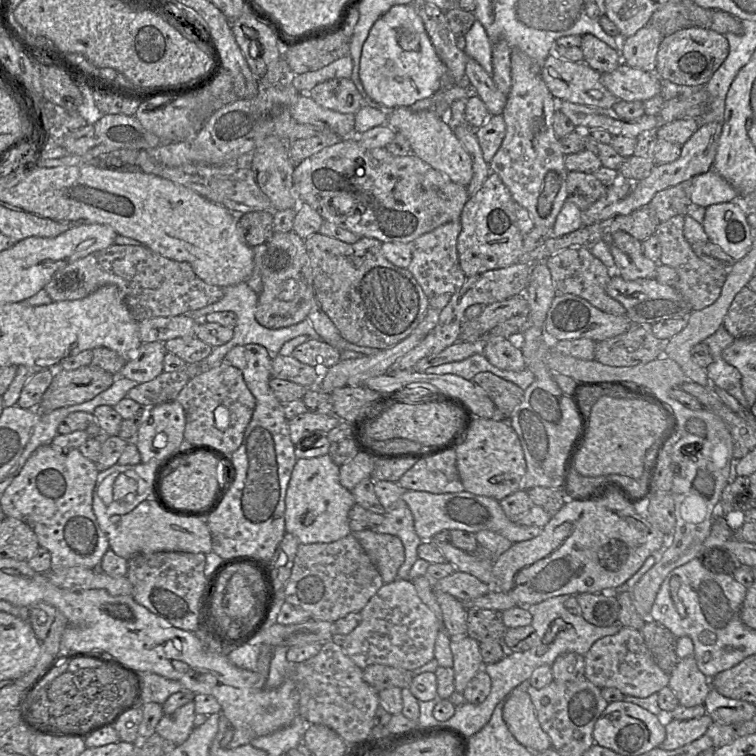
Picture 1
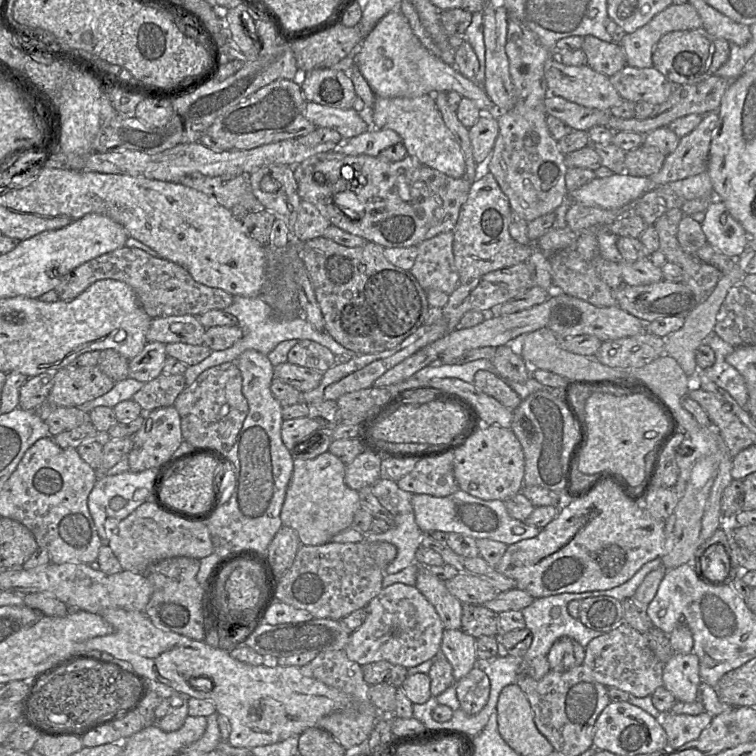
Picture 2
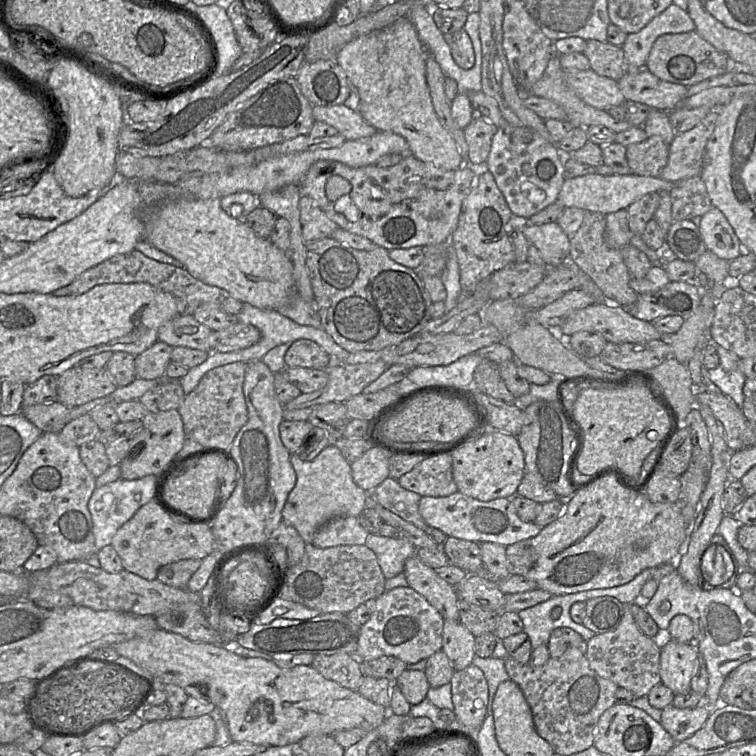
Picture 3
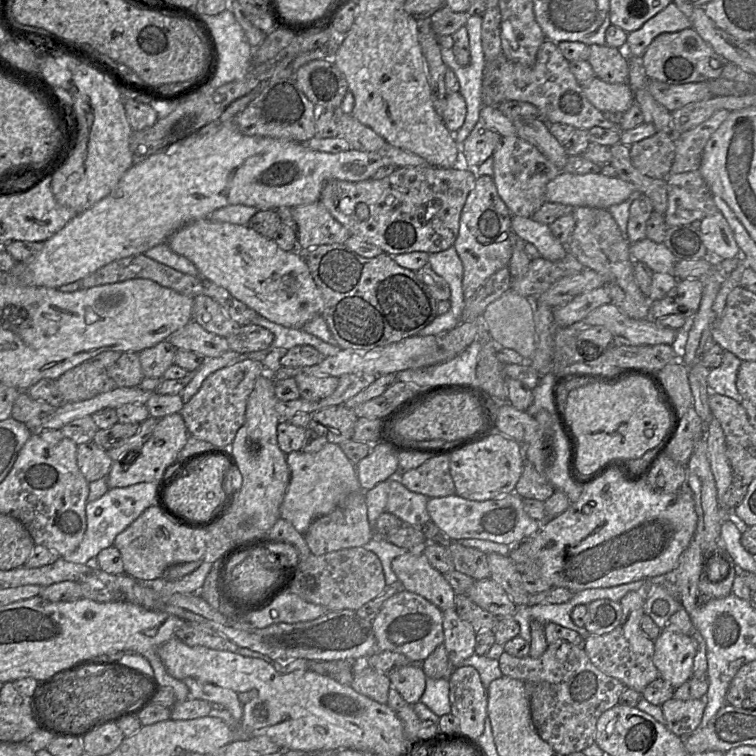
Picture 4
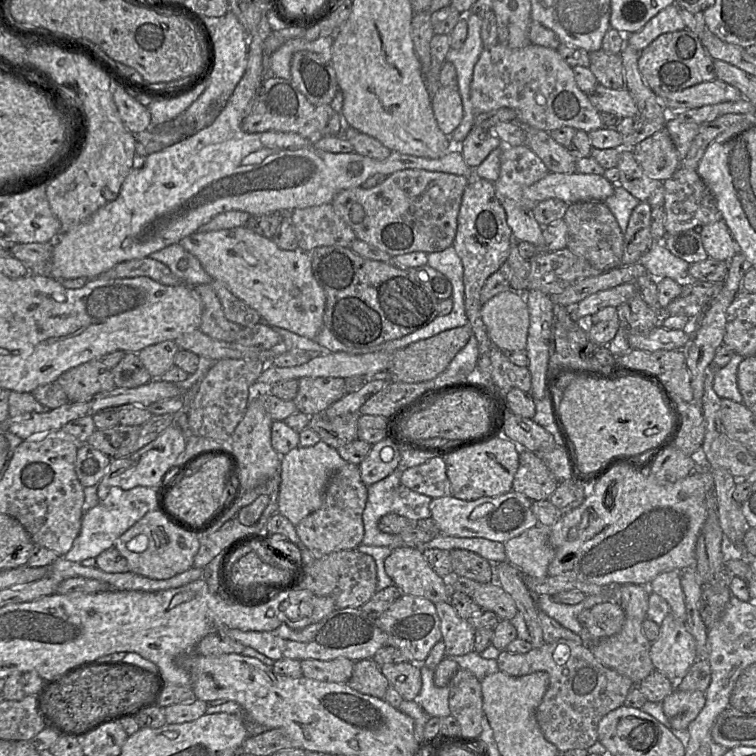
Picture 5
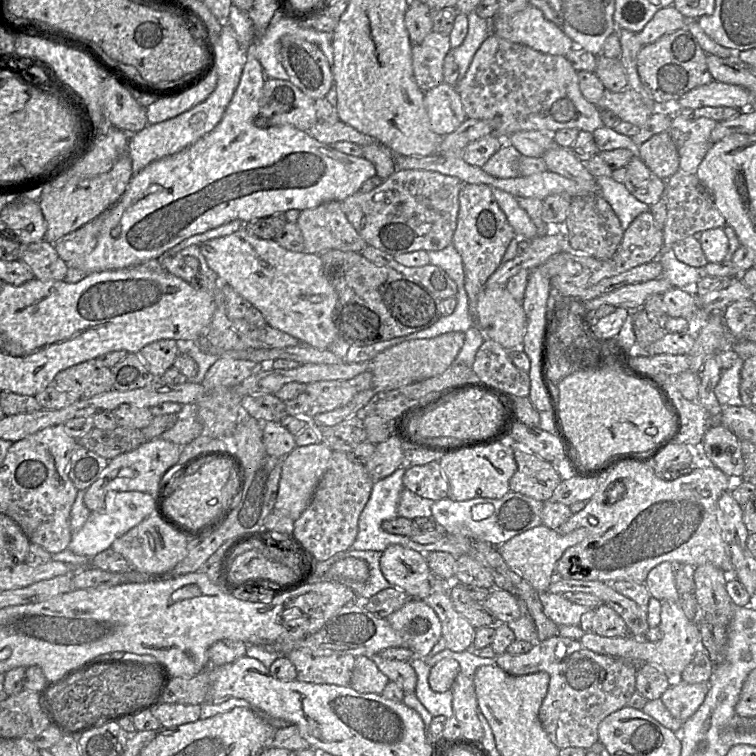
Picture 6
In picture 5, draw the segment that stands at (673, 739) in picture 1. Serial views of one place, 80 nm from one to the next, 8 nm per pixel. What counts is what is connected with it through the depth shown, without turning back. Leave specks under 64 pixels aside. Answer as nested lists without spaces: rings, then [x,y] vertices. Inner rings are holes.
[[[675,688],[662,703],[663,711],[673,731],[685,732],[705,705],[705,692],[684,691]]]

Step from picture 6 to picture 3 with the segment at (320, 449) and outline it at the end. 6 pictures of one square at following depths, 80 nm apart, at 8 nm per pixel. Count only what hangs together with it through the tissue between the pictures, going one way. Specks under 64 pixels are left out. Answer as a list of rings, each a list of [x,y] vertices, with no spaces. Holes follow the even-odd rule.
[[[334,444],[323,449],[313,460],[303,460],[291,454],[296,484],[282,510],[282,519],[293,526],[306,544],[311,544],[317,530],[337,517],[359,516],[369,505],[369,493],[353,480],[351,464]]]

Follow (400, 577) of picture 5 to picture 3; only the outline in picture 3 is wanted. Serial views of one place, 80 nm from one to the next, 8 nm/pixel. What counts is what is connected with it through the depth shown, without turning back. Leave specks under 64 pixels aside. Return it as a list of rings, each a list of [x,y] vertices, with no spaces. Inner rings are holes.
[[[414,555],[406,560],[403,573],[408,587],[424,596],[444,619],[459,619],[456,588],[442,579],[435,569]]]

